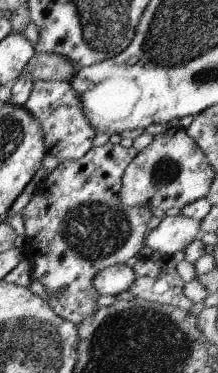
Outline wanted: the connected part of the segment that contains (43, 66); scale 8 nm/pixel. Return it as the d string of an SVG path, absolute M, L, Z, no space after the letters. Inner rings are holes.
M34 53L22 70L35 81L66 81L72 76L74 65L69 60L52 53Z

